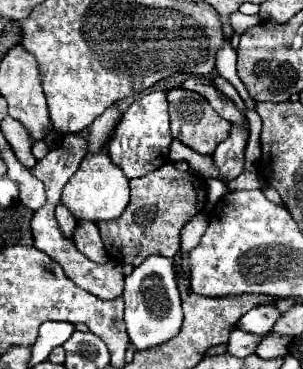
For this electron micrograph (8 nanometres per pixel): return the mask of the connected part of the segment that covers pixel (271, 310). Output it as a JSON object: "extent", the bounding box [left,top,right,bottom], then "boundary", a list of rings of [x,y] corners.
{"extent":[238,303,282,335],"boundary":[[[264,303],[264,305],[256,305],[254,309],[250,309],[246,315],[240,317],[238,327],[246,333],[256,333],[256,335],[264,335],[264,331],[272,331],[276,319],[280,319],[282,311],[278,311],[276,303]]]}

